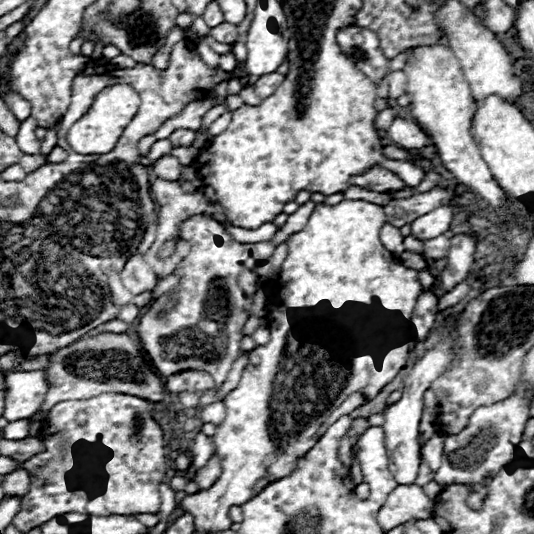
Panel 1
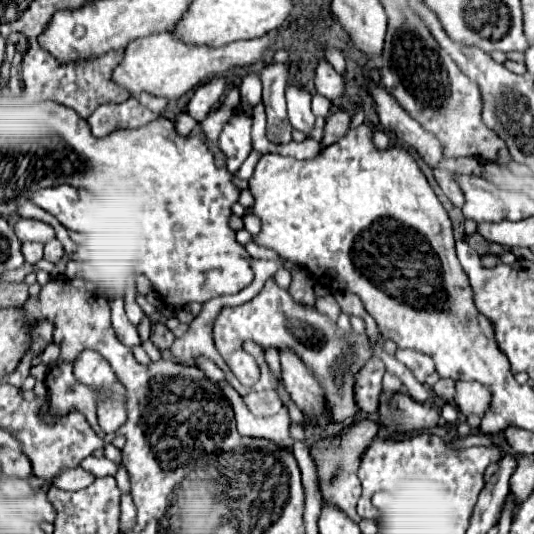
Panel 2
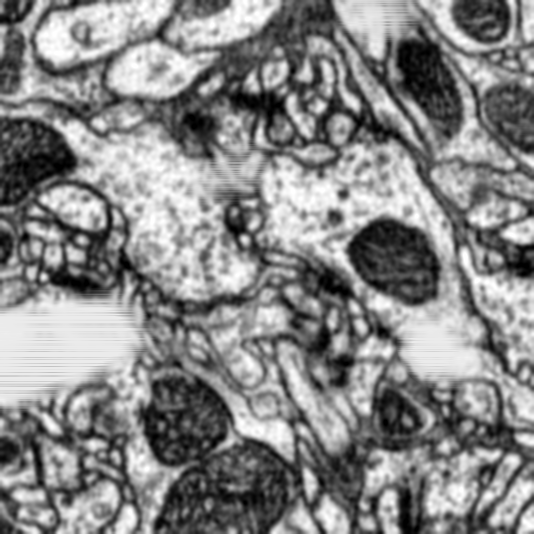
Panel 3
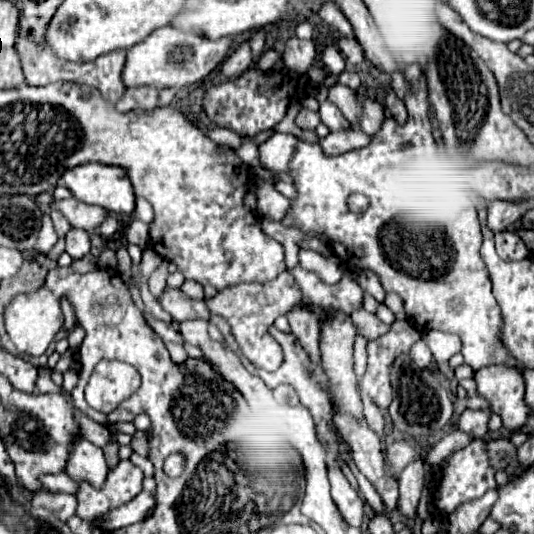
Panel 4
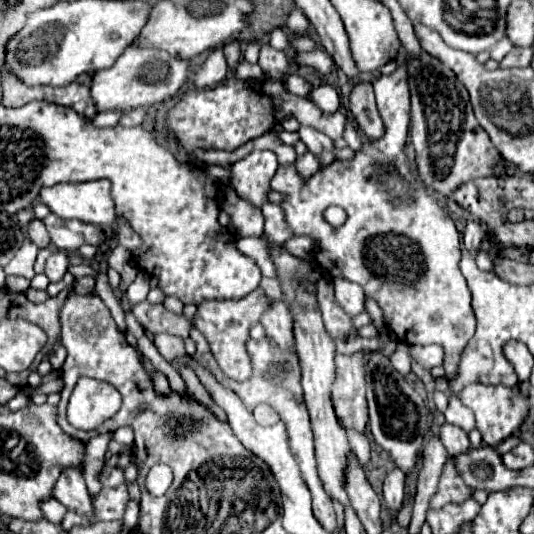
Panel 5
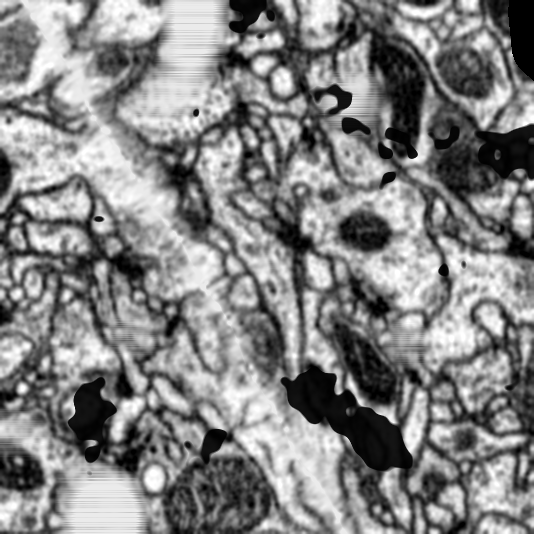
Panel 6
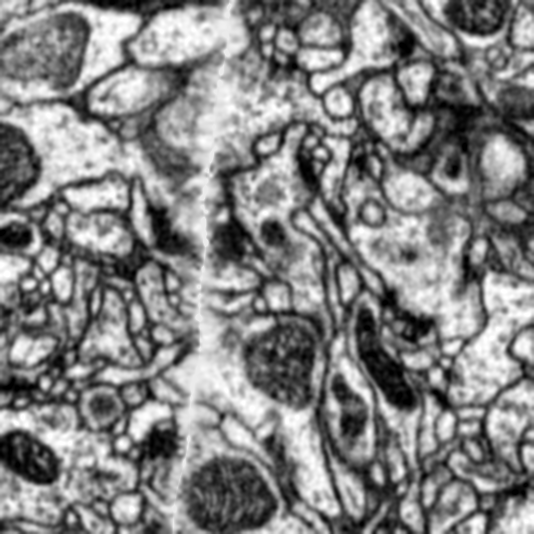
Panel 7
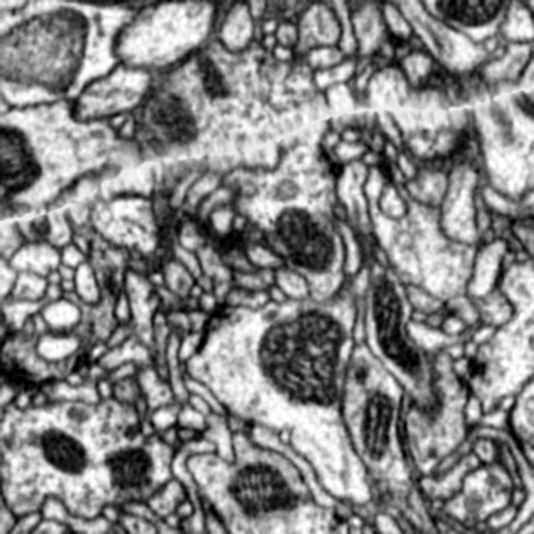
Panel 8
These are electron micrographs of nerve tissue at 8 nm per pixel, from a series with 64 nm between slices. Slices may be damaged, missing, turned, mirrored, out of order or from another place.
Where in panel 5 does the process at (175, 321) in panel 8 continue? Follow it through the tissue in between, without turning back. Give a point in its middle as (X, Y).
(172, 348)

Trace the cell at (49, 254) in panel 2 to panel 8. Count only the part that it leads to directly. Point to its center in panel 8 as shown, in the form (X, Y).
(85, 276)

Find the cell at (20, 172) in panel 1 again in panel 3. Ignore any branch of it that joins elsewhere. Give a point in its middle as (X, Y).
(128, 519)

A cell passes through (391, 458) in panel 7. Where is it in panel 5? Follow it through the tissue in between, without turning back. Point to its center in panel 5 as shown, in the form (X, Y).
(393, 488)

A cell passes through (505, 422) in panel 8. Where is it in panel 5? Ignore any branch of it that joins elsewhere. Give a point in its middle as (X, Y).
(457, 414)

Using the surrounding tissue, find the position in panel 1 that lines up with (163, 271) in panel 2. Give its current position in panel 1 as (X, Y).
(233, 145)

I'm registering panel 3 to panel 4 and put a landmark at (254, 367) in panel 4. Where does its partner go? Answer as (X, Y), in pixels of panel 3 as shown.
(234, 383)

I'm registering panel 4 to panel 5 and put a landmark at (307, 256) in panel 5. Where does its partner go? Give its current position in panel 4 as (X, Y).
(329, 241)

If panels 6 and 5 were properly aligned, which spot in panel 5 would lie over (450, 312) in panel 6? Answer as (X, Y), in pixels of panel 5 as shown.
(475, 344)

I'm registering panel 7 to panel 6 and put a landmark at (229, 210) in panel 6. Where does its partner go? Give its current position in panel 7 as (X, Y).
(274, 222)

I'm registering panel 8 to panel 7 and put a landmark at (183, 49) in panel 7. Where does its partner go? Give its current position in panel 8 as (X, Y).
(185, 41)

